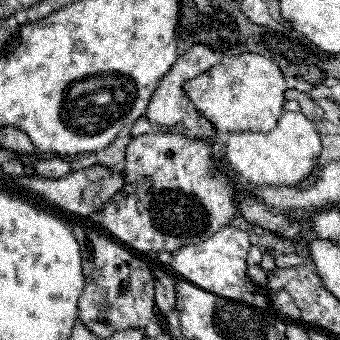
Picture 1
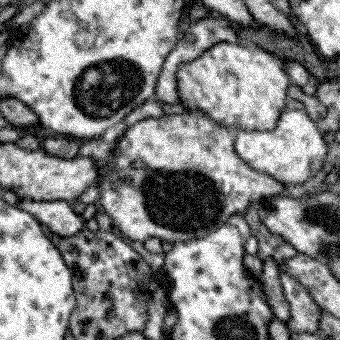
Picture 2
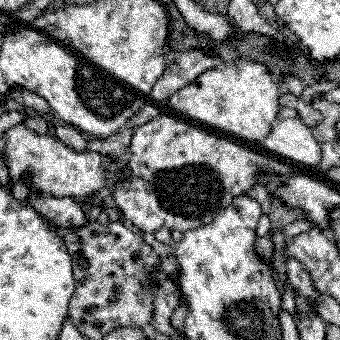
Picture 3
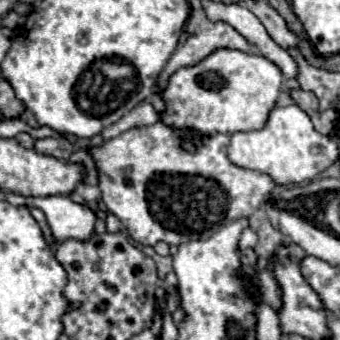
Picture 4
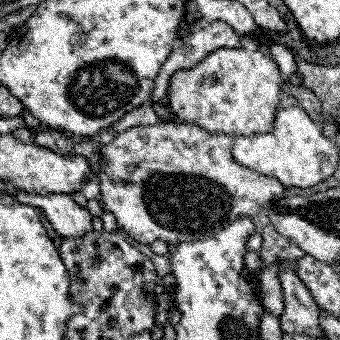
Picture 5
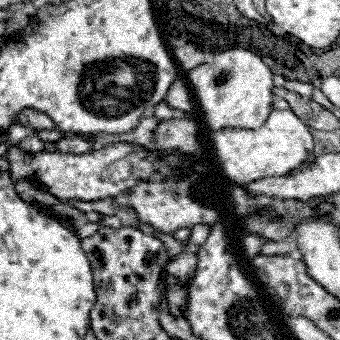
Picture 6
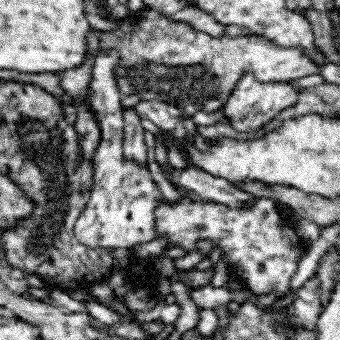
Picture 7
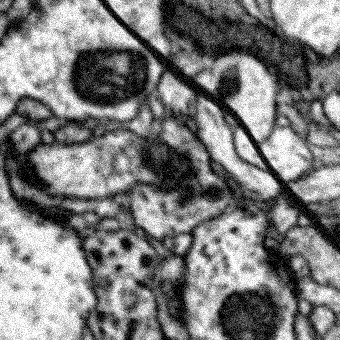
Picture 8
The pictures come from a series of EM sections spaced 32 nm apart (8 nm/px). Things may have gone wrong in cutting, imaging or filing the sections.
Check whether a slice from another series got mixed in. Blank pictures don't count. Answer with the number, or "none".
7

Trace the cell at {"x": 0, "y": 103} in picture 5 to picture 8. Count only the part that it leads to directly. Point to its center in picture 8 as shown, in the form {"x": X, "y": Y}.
{"x": 33, "y": 110}

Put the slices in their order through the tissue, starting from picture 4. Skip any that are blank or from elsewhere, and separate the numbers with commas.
4, 5, 2, 3, 1, 6, 8

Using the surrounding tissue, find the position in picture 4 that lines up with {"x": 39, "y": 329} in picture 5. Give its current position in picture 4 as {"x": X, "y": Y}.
{"x": 40, "y": 324}

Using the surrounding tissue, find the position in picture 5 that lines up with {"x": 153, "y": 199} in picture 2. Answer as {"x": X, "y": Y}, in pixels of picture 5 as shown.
{"x": 155, "y": 199}

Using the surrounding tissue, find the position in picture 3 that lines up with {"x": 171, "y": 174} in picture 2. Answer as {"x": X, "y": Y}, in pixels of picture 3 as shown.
{"x": 174, "y": 169}

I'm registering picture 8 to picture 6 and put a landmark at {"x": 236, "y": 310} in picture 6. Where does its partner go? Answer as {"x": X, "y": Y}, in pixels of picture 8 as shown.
{"x": 229, "y": 307}

